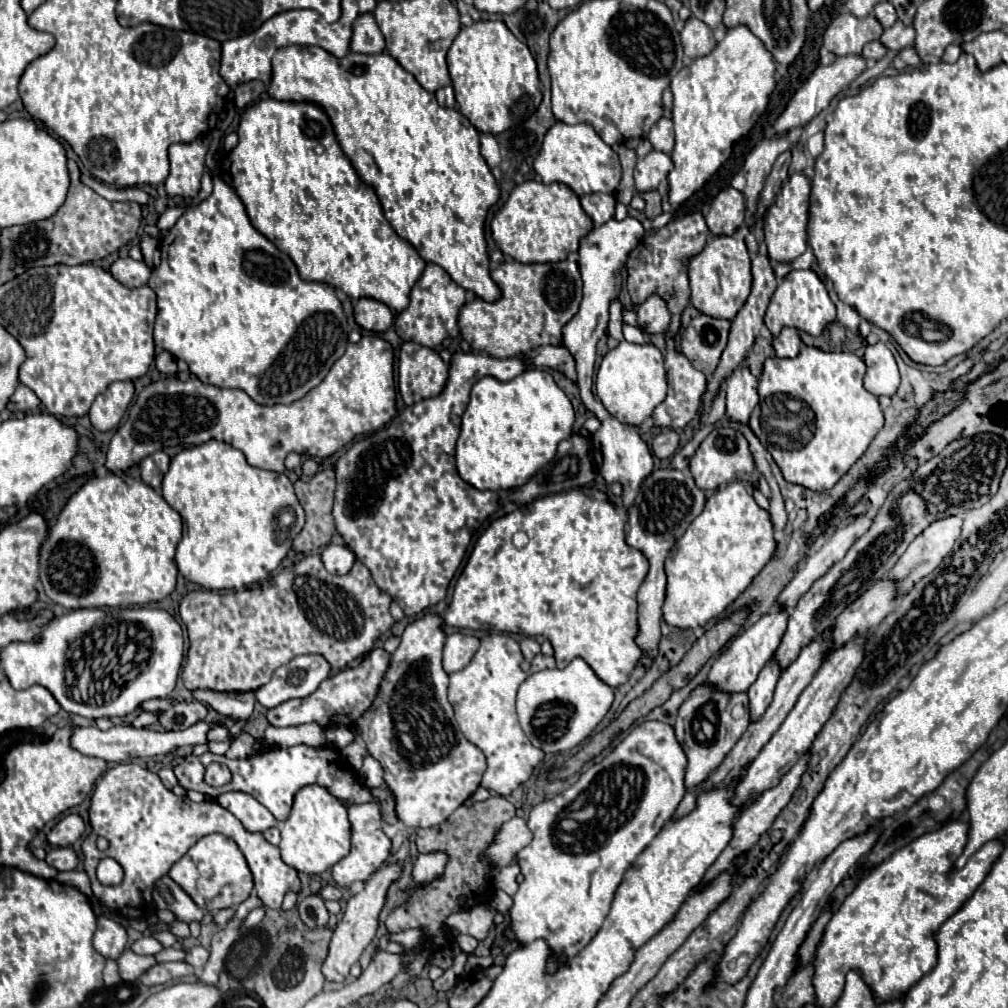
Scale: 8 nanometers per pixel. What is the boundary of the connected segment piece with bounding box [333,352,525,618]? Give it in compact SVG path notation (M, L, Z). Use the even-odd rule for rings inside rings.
M455 352L449 362L449 378L441 394L407 406L387 426L353 442L353 446L339 458L335 466L335 526L345 544L355 552L357 560L371 570L375 584L403 608L405 616L417 618L445 598L447 586L461 566L467 544L471 542L469 522L473 522L475 532L485 520L501 510L499 492L475 490L471 484L459 478L455 468L455 442L471 386L485 376L493 376L499 382L509 382L523 370L525 364L517 356L499 360L487 354Z

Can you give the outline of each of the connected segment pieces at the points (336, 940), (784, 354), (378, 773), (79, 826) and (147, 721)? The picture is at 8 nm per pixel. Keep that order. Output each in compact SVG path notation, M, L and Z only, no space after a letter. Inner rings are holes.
M383 866L379 868L367 882L365 882L365 888L363 892L355 894L349 902L347 902L347 910L345 910L345 916L341 918L341 922L337 924L335 932L333 932L333 938L331 938L331 944L329 944L329 954L327 954L327 960L323 962L323 976L327 982L345 982L345 978L349 976L349 968L359 960L361 952L369 946L369 942L375 938L375 932L377 932L377 918L379 918L379 912L383 908L383 902L385 902L385 892L389 888L389 884L399 878L401 874L401 868L399 866Z
M783 328L779 338L773 340L775 352L779 358L795 358L803 346L801 338L799 338L799 330L795 328Z
M367 756L363 760L363 768L359 770L359 778L369 788L379 788L383 784L383 766L373 756Z
M67 814L61 822L57 822L55 828L49 830L47 842L51 846L71 846L75 840L83 834L85 824L77 814Z
M141 710L141 712L137 714L137 718L131 722L131 726L135 726L135 728L149 728L149 726L153 726L155 722L157 722L157 716L155 716L153 712Z

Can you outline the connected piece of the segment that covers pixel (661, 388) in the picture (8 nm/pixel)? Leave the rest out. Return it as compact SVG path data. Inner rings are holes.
M619 338L619 346L609 350L603 356L603 362L597 370L595 390L603 406L615 416L619 422L629 426L641 426L659 406L667 392L667 378L665 378L665 366L663 356L653 344L629 344L623 338Z

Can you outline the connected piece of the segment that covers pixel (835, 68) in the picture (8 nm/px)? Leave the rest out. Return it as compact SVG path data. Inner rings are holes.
M841 56L837 58L831 66L825 66L825 68L817 68L813 72L813 76L795 92L795 96L791 98L791 102L787 104L785 112L779 116L779 120L775 122L775 130L777 132L789 132L793 128L799 128L799 126L805 126L815 114L819 114L821 110L825 110L831 102L831 98L835 94L839 94L841 90L845 90L859 74L863 74L863 70L867 68L867 62L863 56Z

